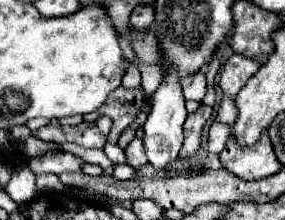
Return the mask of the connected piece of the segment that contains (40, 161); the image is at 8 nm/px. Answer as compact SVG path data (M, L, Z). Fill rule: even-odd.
M56 152L56 154L46 154L42 158L32 158L28 162L28 166L32 168L34 174L46 174L46 172L62 174L62 172L80 170L82 160L74 154L68 154L68 152Z

